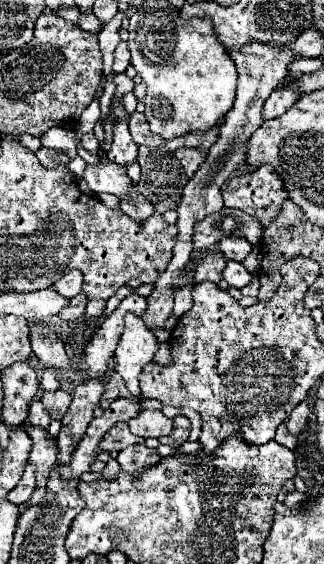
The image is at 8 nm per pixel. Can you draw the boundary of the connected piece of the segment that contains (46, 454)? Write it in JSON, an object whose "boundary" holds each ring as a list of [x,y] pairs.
{"boundary":[[[29,426],[29,436],[33,440],[33,446],[31,446],[31,452],[29,452],[29,464],[35,466],[35,480],[37,480],[37,486],[35,486],[35,492],[33,492],[33,498],[25,504],[19,506],[19,512],[25,512],[27,508],[31,506],[37,506],[41,504],[43,496],[45,496],[45,484],[47,484],[47,478],[49,478],[49,472],[53,470],[53,464],[57,460],[57,450],[49,444],[49,432],[43,430],[43,428],[33,428]]]}

